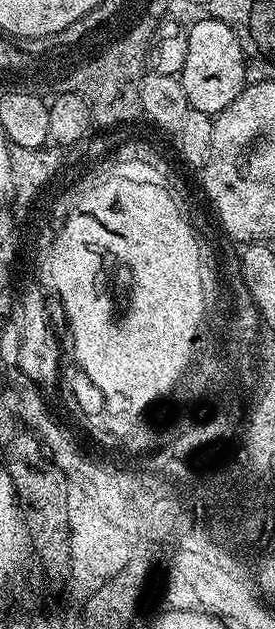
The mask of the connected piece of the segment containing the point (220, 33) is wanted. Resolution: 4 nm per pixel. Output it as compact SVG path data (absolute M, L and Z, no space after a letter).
M202 17L188 31L188 37L189 50L185 52L185 65L181 72L185 97L188 98L190 110L214 117L242 93L248 82L249 63L233 29L221 21Z

